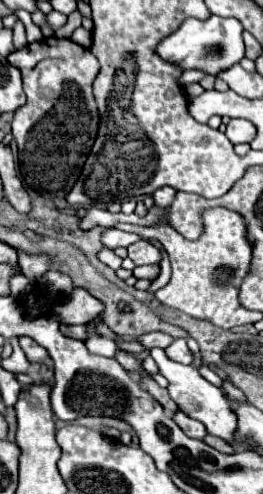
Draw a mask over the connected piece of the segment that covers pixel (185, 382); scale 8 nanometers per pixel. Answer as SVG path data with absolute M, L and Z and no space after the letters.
M153 348L153 350L151 350L151 356L153 356L153 360L157 362L161 374L169 380L169 396L177 402L179 410L183 410L183 412L189 414L191 418L203 422L209 434L219 436L221 440L225 440L227 444L231 444L231 446L235 448L235 446L237 446L237 442L235 442L235 412L231 410L231 404L225 400L223 392L221 392L217 386L213 386L211 382L207 382L207 380L199 374L197 368L193 368L193 366L183 366L183 364L177 364L177 362L169 360L169 358L165 356L165 350Z

